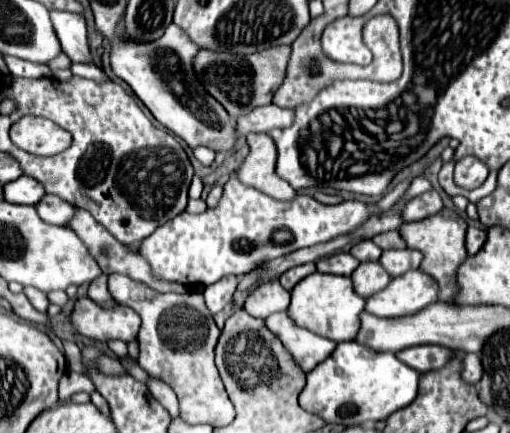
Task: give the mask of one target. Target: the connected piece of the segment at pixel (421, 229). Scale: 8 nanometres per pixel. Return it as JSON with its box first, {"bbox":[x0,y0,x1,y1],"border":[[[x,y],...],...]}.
{"bbox":[400,208,468,302],"border":[[[442,208],[438,214],[432,214],[426,220],[420,222],[410,222],[400,226],[400,234],[404,234],[404,242],[408,248],[416,248],[424,254],[424,262],[420,266],[422,272],[430,274],[438,286],[440,286],[440,300],[442,302],[452,302],[456,294],[460,292],[458,282],[456,282],[456,272],[460,264],[468,258],[466,252],[466,222],[460,218],[454,210]]]}

